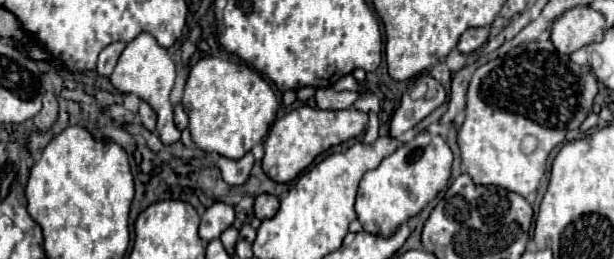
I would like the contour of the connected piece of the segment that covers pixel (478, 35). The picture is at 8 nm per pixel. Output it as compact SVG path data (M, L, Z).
M479 27L479 29L467 29L459 43L457 43L457 51L459 53L473 53L477 47L481 47L485 41L487 41L487 35L489 35L489 29L485 27Z

